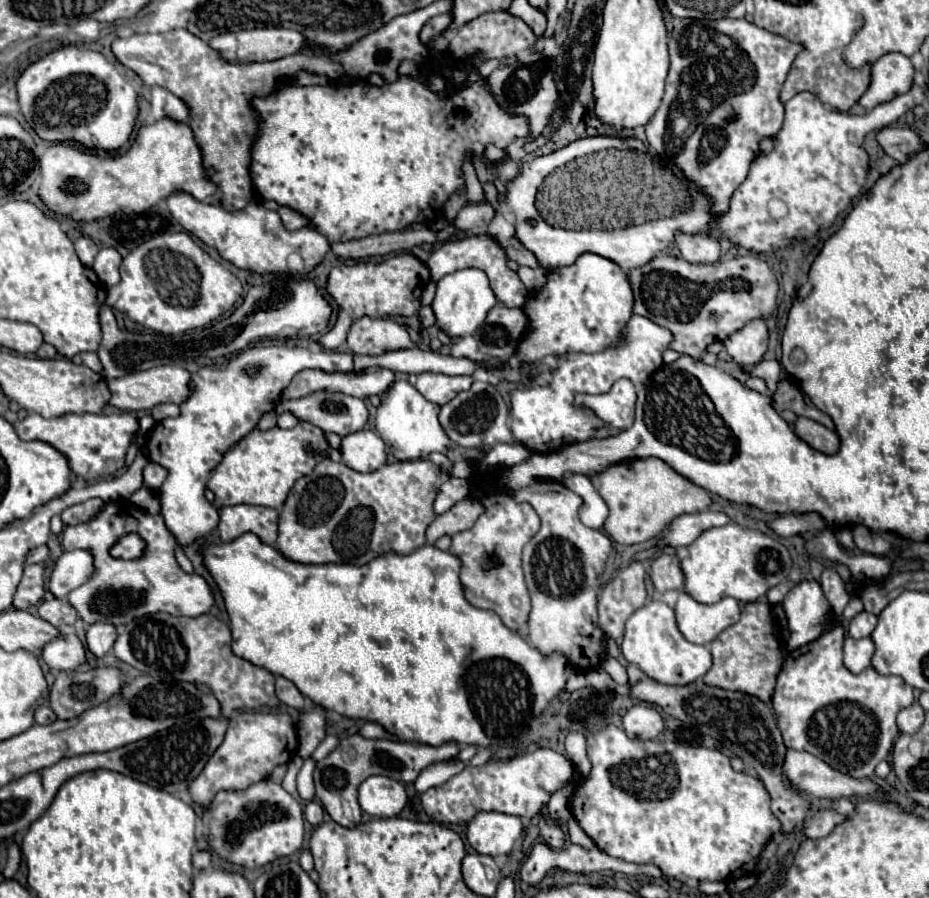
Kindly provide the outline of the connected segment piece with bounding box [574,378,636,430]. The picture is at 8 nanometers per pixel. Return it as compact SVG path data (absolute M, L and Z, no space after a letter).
M626 378L614 382L614 386L604 394L578 394L574 406L592 410L602 422L614 428L630 428L634 422L636 390Z

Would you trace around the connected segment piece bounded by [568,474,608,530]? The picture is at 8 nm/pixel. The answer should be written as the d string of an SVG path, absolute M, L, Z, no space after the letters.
M574 474L570 478L568 488L584 498L582 508L580 508L580 520L586 526L590 526L590 528L600 530L602 524L604 524L604 520L606 520L606 516L608 516L608 506L606 506L602 497L595 490L590 479L581 474Z

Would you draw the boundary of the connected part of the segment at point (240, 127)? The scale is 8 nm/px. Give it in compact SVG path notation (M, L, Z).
M188 30L118 38L112 42L112 52L124 66L138 72L146 84L168 88L190 108L188 124L202 152L204 172L210 182L218 186L220 204L226 210L242 210L254 200L248 166L256 132L256 114L248 104L250 98L268 94L278 78L296 74L298 70L324 74L332 80L344 74L338 60L316 54L294 54L262 64L230 64L230 60L222 60L222 54L214 52L208 42L198 40L198 36Z

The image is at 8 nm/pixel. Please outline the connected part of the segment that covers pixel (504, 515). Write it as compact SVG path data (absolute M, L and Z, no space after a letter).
M504 492L486 496L482 504L486 512L470 530L452 536L452 546L448 552L462 560L460 580L466 588L466 600L476 608L496 612L502 618L504 626L516 632L528 622L528 614L532 608L520 556L524 544L538 532L540 518L530 504L518 504L510 494Z

